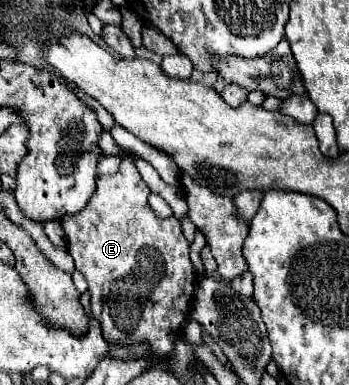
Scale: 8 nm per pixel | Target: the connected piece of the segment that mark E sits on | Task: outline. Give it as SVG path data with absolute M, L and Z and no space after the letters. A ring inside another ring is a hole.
M123 160L113 176L99 176L97 190L87 206L63 218L67 234L67 250L75 260L75 268L87 278L91 292L91 312L101 324L107 344L147 344L151 356L167 356L173 348L177 328L189 316L189 304L195 290L195 268L189 258L189 242L183 236L177 218L159 218L149 202L149 186L143 182L131 160Z

